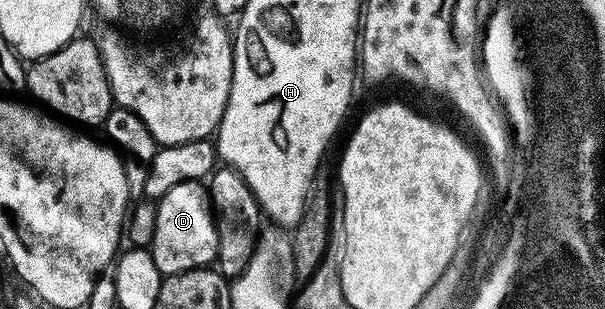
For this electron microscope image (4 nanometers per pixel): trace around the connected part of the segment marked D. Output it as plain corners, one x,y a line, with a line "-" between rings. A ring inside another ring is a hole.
202,182
182,183
157,200
156,231
149,250
160,275
179,275
183,271
214,264
218,240
215,216

